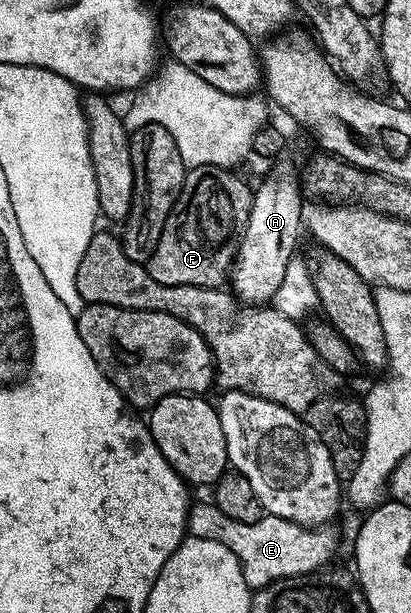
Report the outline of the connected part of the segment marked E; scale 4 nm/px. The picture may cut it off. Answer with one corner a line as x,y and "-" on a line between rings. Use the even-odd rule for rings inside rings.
197,501
190,507
188,535
217,541
228,547
240,560
244,581
251,590
265,588
277,580
308,575
324,569
341,546
340,533
329,526
313,527
291,522
278,516
262,515
259,522
243,523
230,518
212,501

